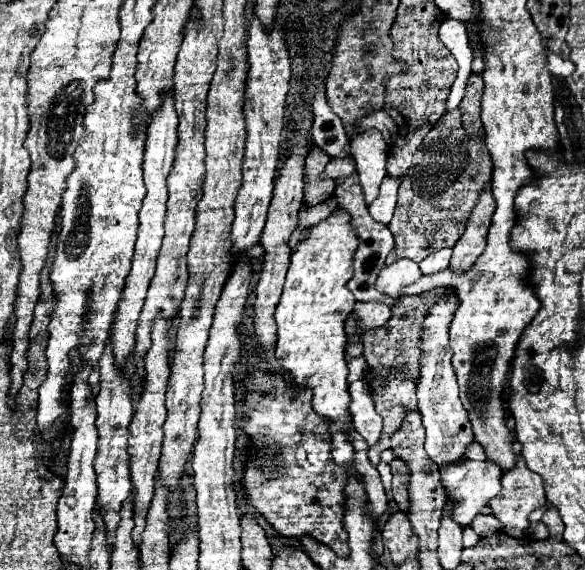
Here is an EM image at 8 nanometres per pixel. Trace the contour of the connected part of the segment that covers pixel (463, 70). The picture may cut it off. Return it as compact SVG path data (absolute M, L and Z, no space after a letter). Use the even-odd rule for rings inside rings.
M446 19L440 27L440 39L442 43L450 49L450 53L454 55L454 59L458 61L458 77L452 85L452 91L450 91L450 97L448 97L448 111L458 107L462 97L464 97L464 91L466 91L466 83L468 83L468 77L472 75L472 49L470 49L470 43L468 43L468 31L466 31L466 25L462 21L456 21L456 19Z

